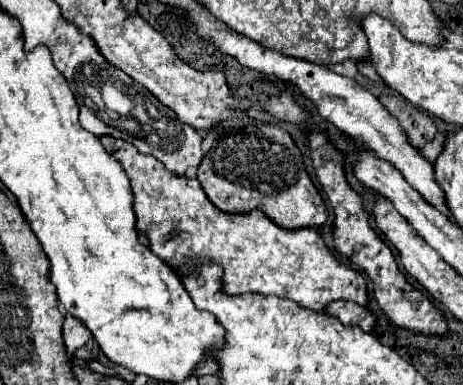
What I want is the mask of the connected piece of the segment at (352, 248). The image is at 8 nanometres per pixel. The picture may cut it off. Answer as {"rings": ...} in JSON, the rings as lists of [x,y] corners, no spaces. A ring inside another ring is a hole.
{"rings":[[[316,129],[310,133],[310,151],[312,151],[312,161],[314,161],[318,181],[320,181],[322,189],[326,191],[326,195],[332,203],[334,215],[336,215],[336,221],[334,221],[336,251],[340,255],[344,255],[350,263],[354,263],[356,267],[360,267],[368,273],[368,277],[374,283],[376,301],[378,301],[380,309],[390,317],[392,323],[406,327],[410,331],[418,331],[418,333],[444,335],[446,319],[442,317],[442,313],[432,305],[432,301],[424,293],[420,293],[406,281],[406,277],[400,273],[400,269],[396,265],[394,255],[390,253],[390,247],[370,227],[370,217],[362,207],[362,197],[356,191],[352,191],[350,185],[346,183],[344,169],[342,169],[342,161],[344,161],[342,153],[336,151],[330,143],[326,143],[326,137]]]}

